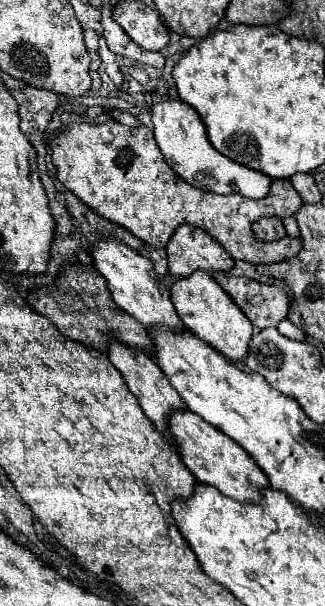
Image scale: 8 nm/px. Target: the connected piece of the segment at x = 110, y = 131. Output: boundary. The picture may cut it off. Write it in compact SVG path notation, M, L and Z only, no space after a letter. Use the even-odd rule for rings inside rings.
M116 121L102 125L72 123L56 139L52 149L52 163L56 165L56 177L60 183L68 187L78 199L82 199L82 203L92 207L92 211L98 211L104 219L122 225L154 249L166 247L174 229L182 223L204 229L216 241L220 241L234 259L254 265L286 261L302 249L302 241L296 237L264 243L258 241L250 229L254 219L264 215L290 217L304 205L290 179L272 181L270 193L264 199L248 199L236 193L216 195L196 189L190 183L178 179L176 173L168 167L160 147L156 147L152 129L146 125L128 129ZM122 149L132 149L132 157L128 157L130 151Z

